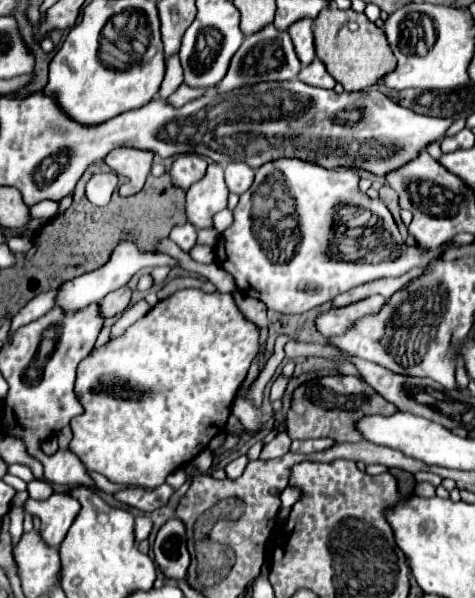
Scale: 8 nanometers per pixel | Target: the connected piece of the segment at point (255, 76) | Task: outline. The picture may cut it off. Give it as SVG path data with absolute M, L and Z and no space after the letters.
M267 25L265 29L261 29L261 33L255 33L255 35L247 37L243 41L239 51L231 59L227 75L219 83L219 91L223 93L223 91L229 91L229 89L237 89L237 87L243 87L243 85L253 85L253 83L261 83L261 81L295 79L299 69L301 69L301 63L295 55L289 33L287 31L277 31L273 25Z

